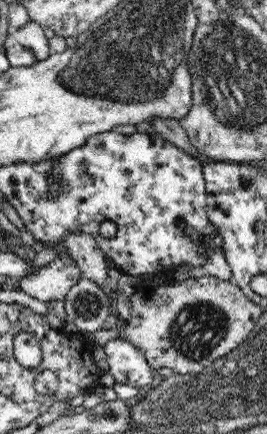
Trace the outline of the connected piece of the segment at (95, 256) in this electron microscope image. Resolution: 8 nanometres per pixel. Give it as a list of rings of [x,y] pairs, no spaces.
[[[72,233],[65,240],[65,248],[68,248],[68,253],[78,263],[83,278],[107,290],[106,285],[109,280],[107,256],[102,253],[95,238],[92,235],[76,235],[76,233]]]

